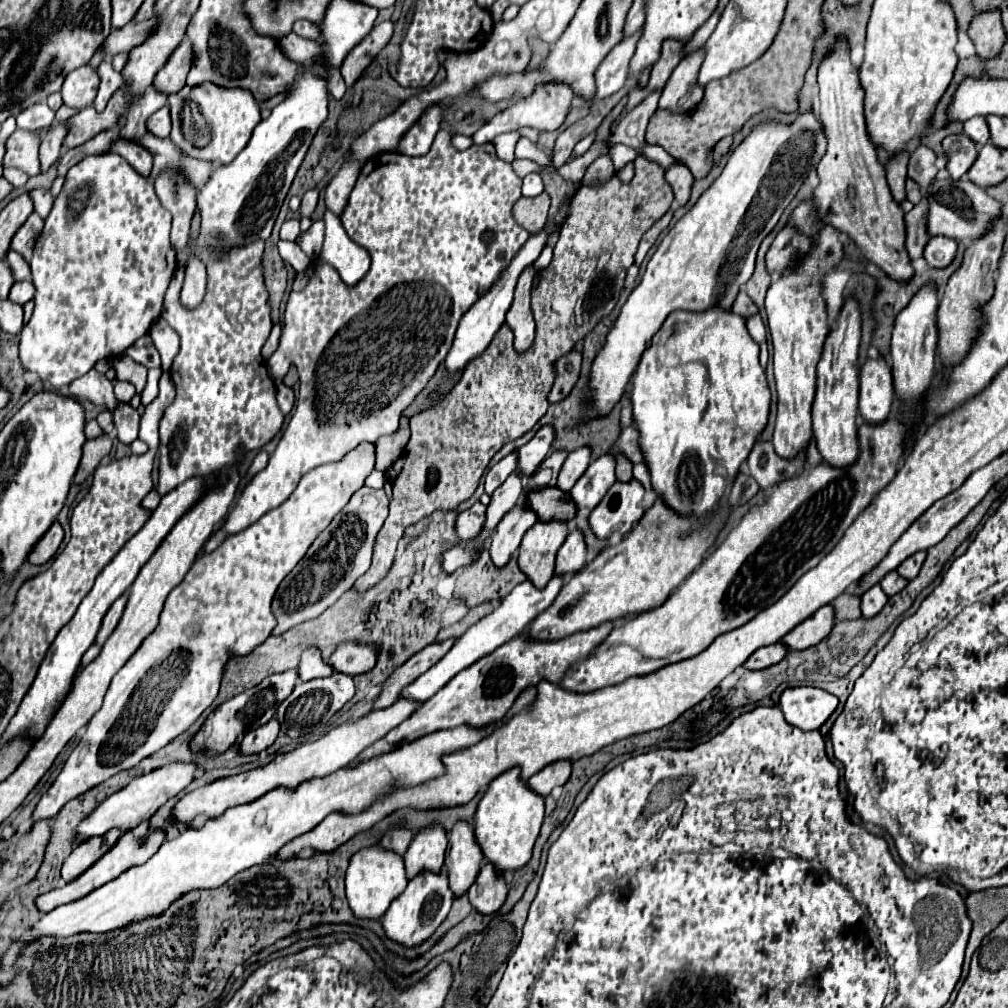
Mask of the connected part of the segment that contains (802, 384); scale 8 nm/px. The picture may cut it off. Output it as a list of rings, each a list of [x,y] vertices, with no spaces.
[[[811,201],[801,203],[793,215],[791,223],[801,223],[801,231],[809,231],[809,235],[817,235],[817,251],[797,267],[791,275],[783,275],[775,281],[765,299],[767,323],[773,341],[773,365],[775,365],[775,381],[777,381],[777,421],[775,421],[775,435],[773,447],[775,453],[783,459],[793,459],[801,451],[807,451],[809,441],[813,437],[811,427],[811,405],[815,399],[815,383],[817,383],[817,363],[823,353],[823,343],[829,333],[827,325],[827,305],[821,295],[821,273],[831,271],[843,257],[843,245],[839,241],[839,231],[833,227],[817,227]]]

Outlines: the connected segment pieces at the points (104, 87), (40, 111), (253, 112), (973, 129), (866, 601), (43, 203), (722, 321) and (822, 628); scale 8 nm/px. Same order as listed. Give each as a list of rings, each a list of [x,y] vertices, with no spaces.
[[[103,61],[99,67],[97,67],[97,73],[101,77],[101,85],[99,85],[99,93],[93,101],[93,107],[97,111],[103,111],[109,103],[109,99],[115,95],[115,91],[123,85],[123,77],[121,73],[117,73],[109,61]]]
[[[37,103],[17,115],[17,127],[25,131],[41,131],[51,127],[53,119],[55,119],[55,111],[51,111],[47,103]]]
[[[211,83],[201,87],[185,85],[181,91],[169,95],[169,111],[173,121],[169,139],[189,157],[209,161],[213,165],[231,163],[245,149],[253,129],[261,121],[259,103],[249,95],[249,91],[213,87]]]
[[[973,117],[965,121],[965,133],[979,145],[983,147],[985,143],[989,143],[989,127],[985,117]]]
[[[877,585],[877,587],[871,587],[863,597],[861,597],[861,611],[863,611],[863,617],[875,617],[887,603],[887,595],[883,593],[883,589]]]
[[[35,189],[35,191],[31,191],[31,195],[33,195],[33,203],[35,203],[35,211],[45,219],[47,215],[49,215],[49,211],[51,211],[51,207],[53,207],[53,195],[47,191],[47,189]]]
[[[709,309],[705,313],[689,313],[689,311],[673,311],[663,327],[657,331],[657,335],[653,335],[649,349],[641,355],[641,361],[637,365],[635,377],[633,377],[633,389],[631,389],[631,405],[633,405],[633,425],[639,431],[639,449],[643,453],[645,465],[649,469],[651,475],[651,485],[653,491],[657,493],[657,499],[661,499],[669,509],[677,511],[677,515],[683,517],[691,517],[699,523],[703,519],[707,519],[721,503],[727,483],[735,481],[741,463],[749,457],[753,445],[757,443],[759,435],[763,433],[763,429],[767,427],[769,421],[769,407],[771,407],[771,389],[767,385],[767,377],[763,367],[759,365],[759,345],[751,339],[751,335],[745,329],[745,319],[739,315],[733,315],[731,311],[723,311],[723,309]]]
[[[825,605],[817,609],[811,617],[807,617],[803,623],[799,623],[795,629],[791,629],[779,643],[787,645],[787,649],[807,649],[817,645],[833,627],[833,607]]]

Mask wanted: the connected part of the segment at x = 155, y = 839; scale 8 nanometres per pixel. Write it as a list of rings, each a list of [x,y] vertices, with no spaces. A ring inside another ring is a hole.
[[[147,829],[145,835],[149,835],[149,839],[145,839],[145,847],[141,847],[141,839],[137,839],[137,837],[133,835],[133,831],[127,831],[127,833],[117,841],[117,845],[115,845],[111,851],[107,851],[107,853],[105,853],[89,871],[85,871],[79,879],[75,879],[75,881],[63,885],[61,889],[53,889],[53,891],[49,891],[49,893],[39,895],[39,897],[35,899],[35,907],[37,907],[41,913],[49,913],[49,911],[53,911],[53,909],[59,907],[59,905],[65,905],[65,903],[71,903],[71,901],[77,901],[77,899],[89,895],[93,889],[97,889],[97,887],[101,887],[101,885],[105,885],[105,883],[117,879],[117,877],[119,877],[121,873],[125,873],[127,869],[131,869],[131,867],[135,867],[135,865],[143,865],[143,863],[149,861],[149,859],[157,853],[157,849],[161,847],[163,837],[165,837],[165,831],[161,831],[161,829],[151,831],[151,829]]]

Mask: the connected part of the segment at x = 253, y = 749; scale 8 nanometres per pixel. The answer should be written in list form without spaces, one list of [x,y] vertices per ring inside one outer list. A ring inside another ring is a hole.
[[[271,719],[265,727],[257,727],[253,731],[249,731],[249,735],[243,737],[243,741],[239,743],[237,751],[241,755],[253,755],[253,753],[261,753],[265,751],[269,745],[273,745],[273,741],[277,739],[279,733],[279,723],[277,719]]]

